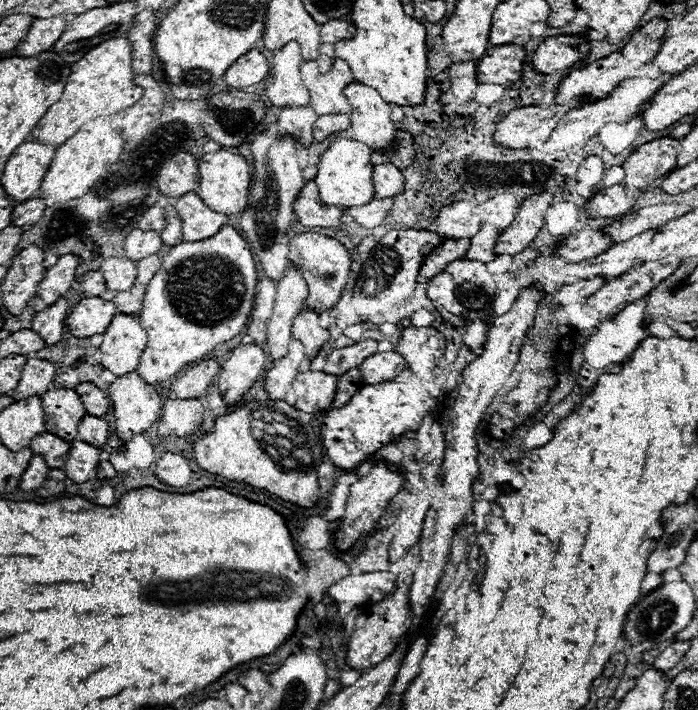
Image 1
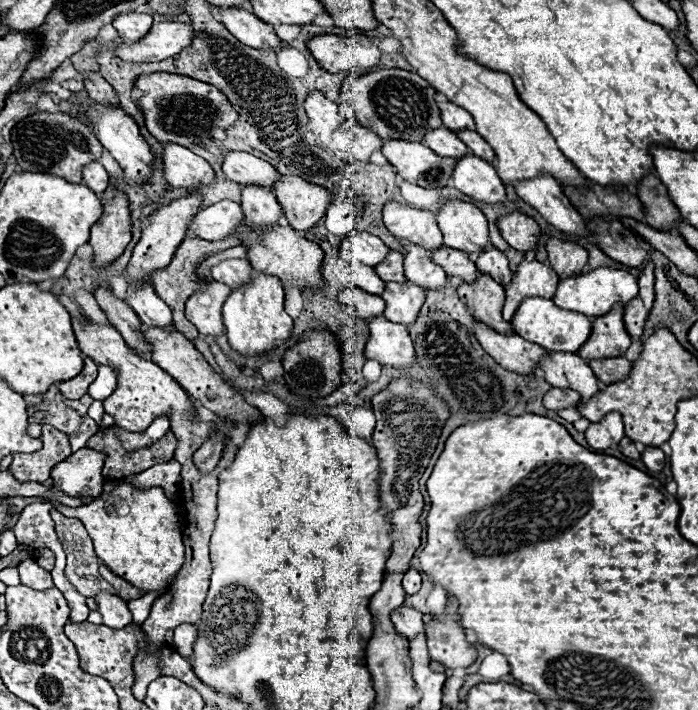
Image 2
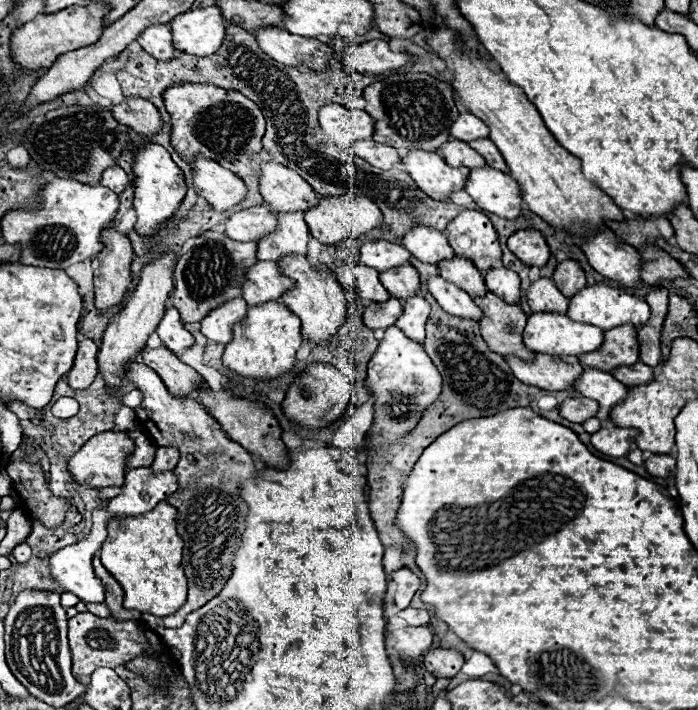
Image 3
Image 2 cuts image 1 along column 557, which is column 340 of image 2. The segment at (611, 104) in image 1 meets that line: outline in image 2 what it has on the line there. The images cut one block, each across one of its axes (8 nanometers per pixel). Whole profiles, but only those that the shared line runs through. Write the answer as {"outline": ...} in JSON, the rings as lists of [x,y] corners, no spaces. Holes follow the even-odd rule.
{"outline":[[[348,110],[346,120],[334,132],[332,140],[334,140],[336,150],[340,150],[346,156],[360,160],[360,162],[370,162],[372,152],[382,150],[382,146],[384,146],[382,138],[378,138],[374,132],[370,132],[368,128],[358,124],[352,110]]]}

